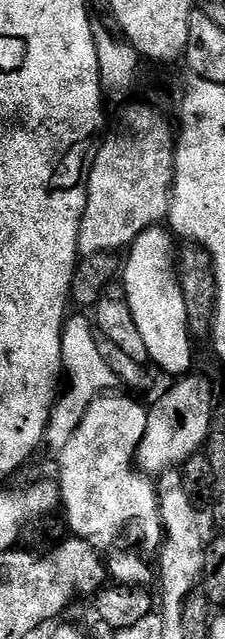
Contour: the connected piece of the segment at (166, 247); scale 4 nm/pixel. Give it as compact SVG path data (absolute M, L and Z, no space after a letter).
M158 224L152 226L149 230L143 231L138 238L133 241L132 246L128 247L127 255L129 254L129 259L123 262L123 278L125 274L125 279L123 279L123 285L125 287L125 295L129 298L129 303L131 304L131 316L135 316L135 324L139 324L139 336L143 336L143 344L147 344L147 352L151 359L152 365L158 366L161 370L166 370L169 374L177 374L176 376L185 376L190 373L189 370L193 366L193 345L195 345L194 339L191 337L189 332L189 321L187 320L187 308L185 307L185 297L181 291L181 280L179 277L179 262L175 257L175 250L173 254L173 242L175 243L175 238L172 233L164 225Z

